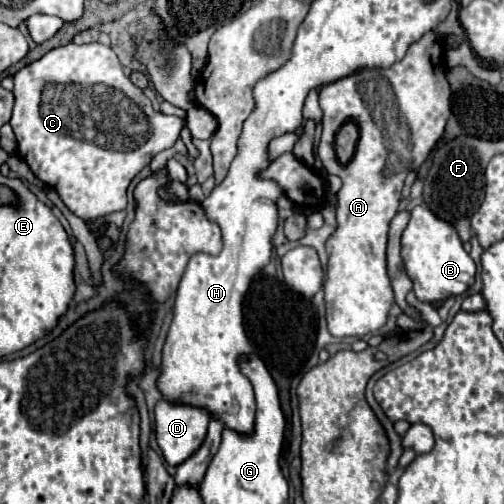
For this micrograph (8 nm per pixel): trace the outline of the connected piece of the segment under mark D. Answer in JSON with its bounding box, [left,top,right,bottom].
[155,399,209,465]

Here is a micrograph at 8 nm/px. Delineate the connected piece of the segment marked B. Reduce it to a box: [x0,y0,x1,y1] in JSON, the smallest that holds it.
[401,205,475,301]

